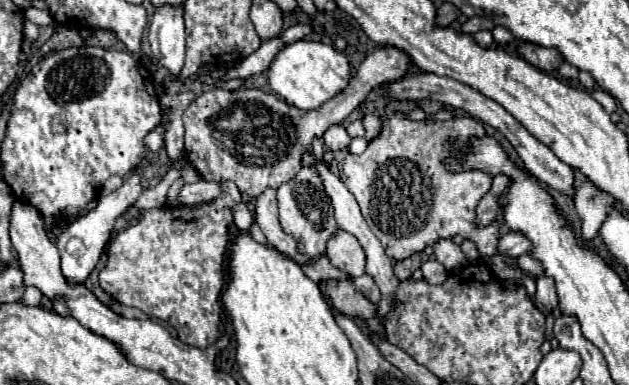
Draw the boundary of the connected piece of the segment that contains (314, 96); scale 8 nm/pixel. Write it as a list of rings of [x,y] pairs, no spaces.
[[[297,40],[293,44],[287,44],[283,50],[277,52],[267,70],[269,88],[275,94],[279,94],[287,104],[299,110],[319,108],[329,98],[345,90],[349,78],[351,78],[351,66],[341,52],[337,52],[331,44],[309,42],[309,40]]]

